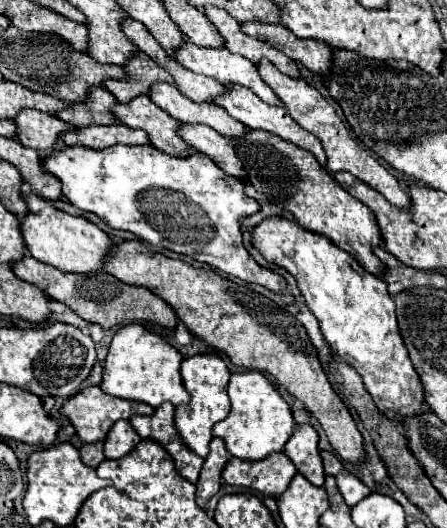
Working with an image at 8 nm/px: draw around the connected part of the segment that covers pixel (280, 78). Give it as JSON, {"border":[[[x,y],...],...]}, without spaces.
{"border":[[[260,63],[258,65],[258,71],[260,71],[260,77],[274,89],[274,93],[280,95],[284,107],[288,109],[290,117],[300,125],[304,127],[306,131],[314,133],[320,141],[322,141],[322,147],[328,155],[328,165],[326,165],[326,171],[328,173],[338,173],[338,171],[350,171],[352,175],[356,175],[360,181],[368,183],[372,189],[380,191],[392,205],[396,207],[404,207],[408,209],[412,205],[412,199],[410,199],[410,193],[400,185],[400,181],[390,175],[378,161],[376,157],[368,155],[366,149],[362,149],[352,137],[350,137],[350,131],[346,129],[346,125],[342,123],[342,119],[336,115],[336,109],[320,95],[320,91],[312,85],[308,85],[304,79],[292,79],[284,73],[280,73],[272,63]]]}

